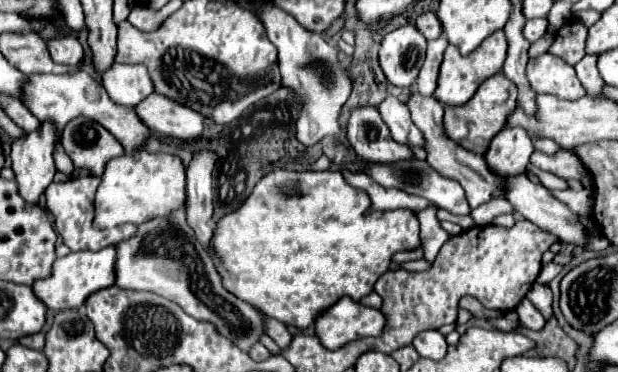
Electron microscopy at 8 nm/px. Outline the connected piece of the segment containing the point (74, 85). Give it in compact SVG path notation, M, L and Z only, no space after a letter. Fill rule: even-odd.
M75 70L75 72L67 72L67 74L31 74L31 76L27 76L27 82L23 84L23 94L19 94L19 100L27 108L31 108L31 114L35 114L35 118L51 120L57 124L59 142L57 142L54 154L55 166L58 172L69 177L75 168L62 146L61 138L63 128L71 118L87 116L87 118L97 120L103 128L107 128L123 144L127 154L133 154L139 148L143 148L143 142L149 134L147 126L137 118L135 108L127 108L127 106L119 106L119 104L111 102L109 94L103 90L103 86L91 74L87 74L83 70Z

